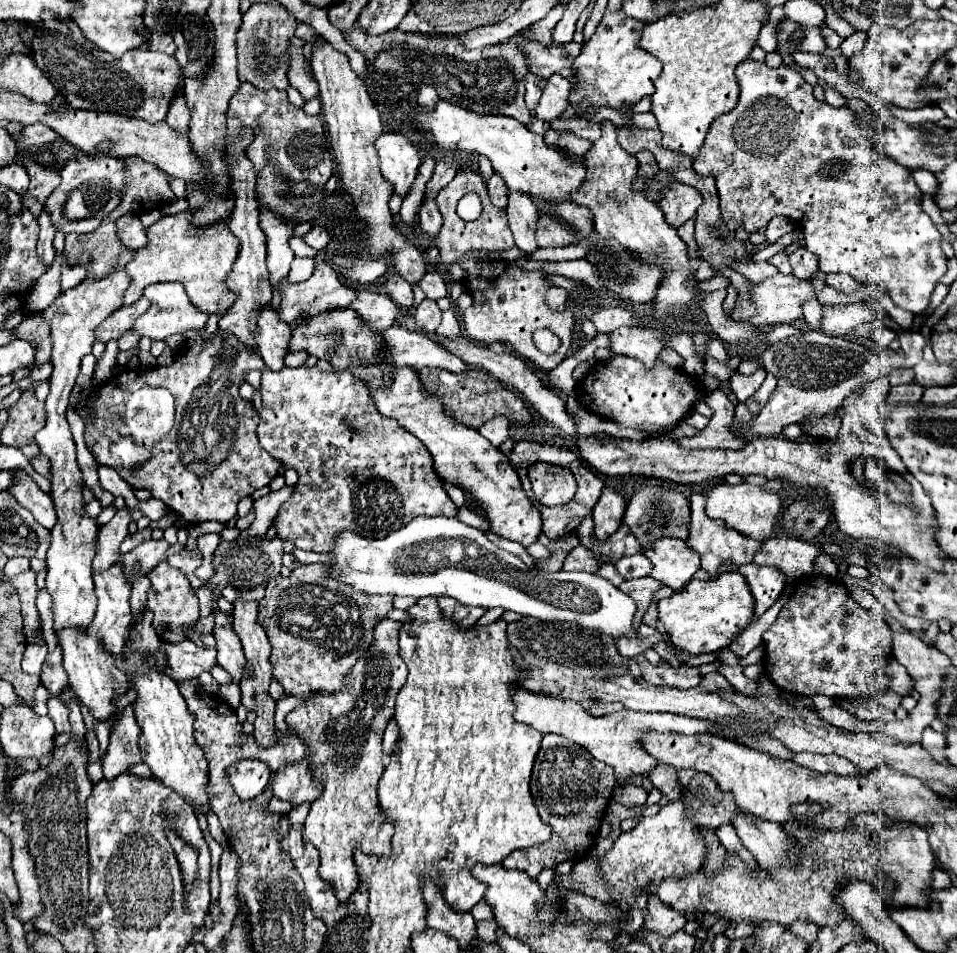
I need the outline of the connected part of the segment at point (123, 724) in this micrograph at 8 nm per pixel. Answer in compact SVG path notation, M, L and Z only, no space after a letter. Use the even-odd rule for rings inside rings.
M127 706L125 714L115 722L109 746L101 758L105 780L113 780L115 776L129 772L129 766L143 762L139 748L139 734L141 728L135 722L131 706Z

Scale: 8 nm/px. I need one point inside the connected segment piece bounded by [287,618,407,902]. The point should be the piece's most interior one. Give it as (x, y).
(344, 732)

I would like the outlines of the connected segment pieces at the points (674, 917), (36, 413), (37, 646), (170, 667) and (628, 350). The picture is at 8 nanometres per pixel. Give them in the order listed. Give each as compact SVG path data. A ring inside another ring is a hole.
M657 896L649 898L649 910L645 914L645 928L661 936L671 936L685 926L687 918L673 906L661 902Z
M31 390L23 392L21 400L13 404L9 410L9 420L5 428L1 430L1 444L5 446L17 446L27 458L33 458L39 454L35 432L43 428L45 422L45 410L43 402L35 398Z
M35 640L33 644L27 644L27 650L25 650L23 662L21 662L23 672L27 672L31 676L39 676L43 662L45 662L45 642Z
M183 640L179 644L163 644L167 652L165 672L173 676L173 680L191 680L199 678L203 672L211 672L215 666L215 648L197 648L195 642Z
M621 328L615 334L611 334L609 349L619 355L639 358L649 370L653 370L653 364L655 364L659 352L665 346L667 346L665 340L659 338L655 330L649 330L649 328Z

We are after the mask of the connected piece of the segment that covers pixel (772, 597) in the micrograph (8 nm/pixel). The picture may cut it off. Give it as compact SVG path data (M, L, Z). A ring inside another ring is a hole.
M755 562L741 564L739 572L745 576L757 604L757 616L759 618L783 592L785 586L785 574L777 566L759 566Z

